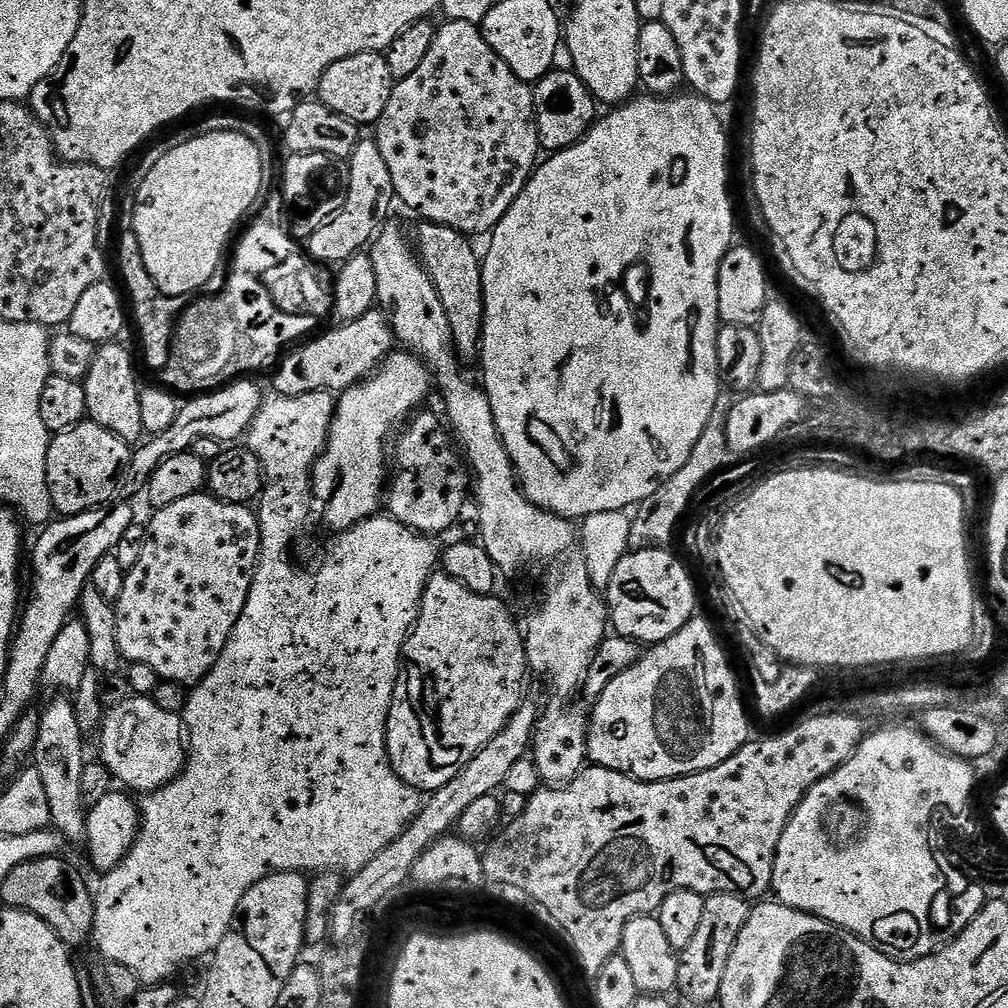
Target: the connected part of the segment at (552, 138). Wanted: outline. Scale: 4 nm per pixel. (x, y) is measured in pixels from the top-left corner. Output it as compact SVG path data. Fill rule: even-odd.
M553 70L536 81L532 89L534 110L536 111L536 129L541 149L545 153L561 152L574 146L592 128L598 119L598 102L590 90L571 70Z

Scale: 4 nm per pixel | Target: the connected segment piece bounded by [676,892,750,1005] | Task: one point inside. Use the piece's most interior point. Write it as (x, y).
(703, 964)

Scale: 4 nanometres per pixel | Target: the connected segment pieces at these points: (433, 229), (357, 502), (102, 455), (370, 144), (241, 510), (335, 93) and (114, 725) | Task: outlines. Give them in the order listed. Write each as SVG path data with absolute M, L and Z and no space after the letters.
M421 223L421 228L414 232L414 247L420 257L428 277L438 290L438 298L442 298L442 310L446 310L446 318L450 318L450 330L454 338L454 346L461 357L475 357L480 351L480 340L484 337L484 291L482 290L481 253L471 244L469 237L463 232L441 224Z
M396 350L368 379L339 393L328 445L312 467L310 485L318 499L328 500L324 520L333 528L333 533L345 532L381 511L386 500L386 481L390 476L390 460L384 457L384 443L392 431L395 433L398 426L423 405L420 403L433 388L432 374L424 361L407 350Z
M85 422L49 439L46 454L46 482L57 513L77 516L92 508L107 505L117 499L116 491L125 479L132 461L133 449L118 434L102 430L102 426Z
M361 139L352 151L347 166L348 193L342 210L329 224L322 225L306 242L306 252L311 259L333 264L332 266L363 253L373 243L374 237L389 219L388 211L396 200L394 182L390 182L390 169L382 159L382 150L378 150L375 139Z
M204 490L190 494L190 498L182 498L179 502L170 502L170 506L155 509L151 514L152 521L147 521L146 524L142 554L135 566L127 569L122 594L114 602L118 614L120 654L128 664L143 662L144 665L152 667L160 675L161 681L173 680L176 684L195 686L212 669L214 662L218 662L238 618L242 618L242 610L246 606L246 598L250 594L252 585L252 571L256 569L256 563L260 557L260 517L247 504L231 504L225 500L219 500L218 497Z
M359 52L350 58L342 58L342 62L334 62L326 74L322 74L318 100L358 126L375 126L382 118L382 110L386 110L386 102L390 102L393 87L387 55L384 52Z
M129 695L121 704L111 705L100 722L99 763L108 767L117 785L133 793L156 792L174 782L174 778L178 778L180 771L184 769L186 759L186 740L182 735L184 731L184 721L179 711L171 712L170 709L163 708L152 696Z

